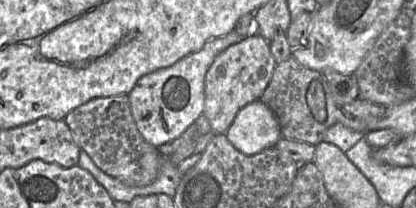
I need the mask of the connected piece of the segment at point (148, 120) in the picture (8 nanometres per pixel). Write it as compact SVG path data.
M233 30L226 36L210 40L205 43L200 50L194 51L180 58L173 64L160 68L139 78L127 96L136 127L146 142L157 148L177 139L189 126L195 124L196 120L201 116L201 114L203 114L204 111L205 76L208 69L220 52L229 46L242 41L244 38L245 37L242 37Z

